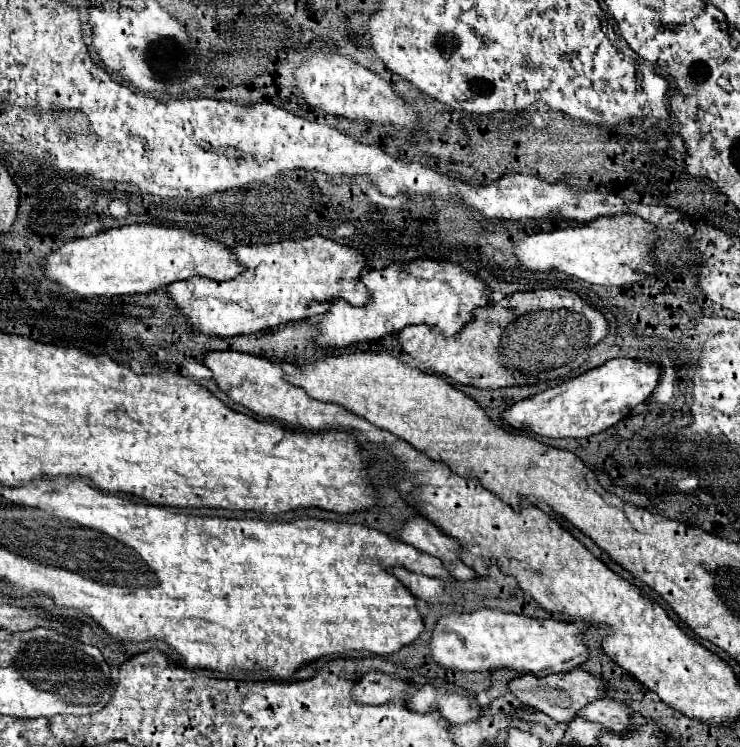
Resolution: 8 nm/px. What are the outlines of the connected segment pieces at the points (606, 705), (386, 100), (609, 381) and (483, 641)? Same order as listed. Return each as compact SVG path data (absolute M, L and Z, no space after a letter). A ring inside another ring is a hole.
M599 699L599 701L591 701L587 703L587 707L583 707L577 717L581 719L587 719L587 721L595 721L603 727L609 727L609 729L625 729L629 727L629 717L633 715L633 711L627 707L627 705L621 705L613 699Z
M311 49L305 55L303 63L293 73L297 81L297 95L313 109L321 109L331 115L341 115L349 121L393 125L407 133L421 131L421 117L413 109L413 105L407 103L403 97L399 97L399 93L395 93L389 81L381 79L379 75L371 73L365 67L363 69L359 67L363 65L359 65L355 59L347 55L339 55L329 49Z
M611 359L567 383L549 387L533 397L513 403L501 419L517 429L541 437L591 437L615 425L631 407L643 403L655 389L659 367L635 359Z
M477 609L473 613L441 615L431 633L429 651L435 663L455 671L495 671L513 669L547 677L579 667L587 661L587 649L581 643L583 623L561 623L553 619L531 619L501 609Z

